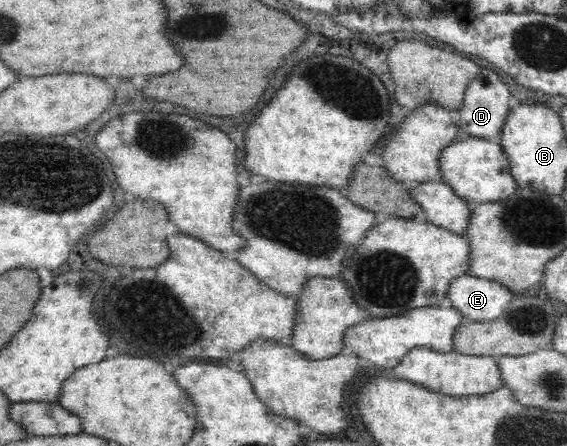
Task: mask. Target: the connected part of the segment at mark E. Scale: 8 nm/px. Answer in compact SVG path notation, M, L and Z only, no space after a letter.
M467 273L451 280L445 297L446 303L463 316L462 323L468 324L501 317L514 295L501 282Z

